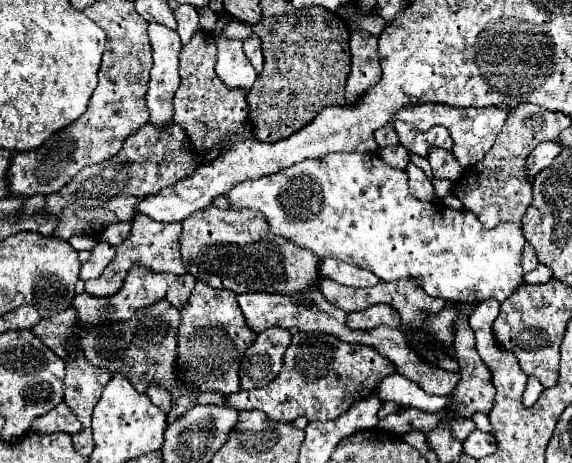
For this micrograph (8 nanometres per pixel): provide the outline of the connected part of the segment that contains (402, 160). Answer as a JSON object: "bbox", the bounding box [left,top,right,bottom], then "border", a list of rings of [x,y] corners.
{"bbox":[377,146,409,170],"border":[[[403,146],[381,148],[377,154],[385,160],[387,166],[393,166],[393,168],[397,168],[397,170],[405,170],[407,164],[409,164],[409,154],[407,154],[407,150],[405,150]]]}

